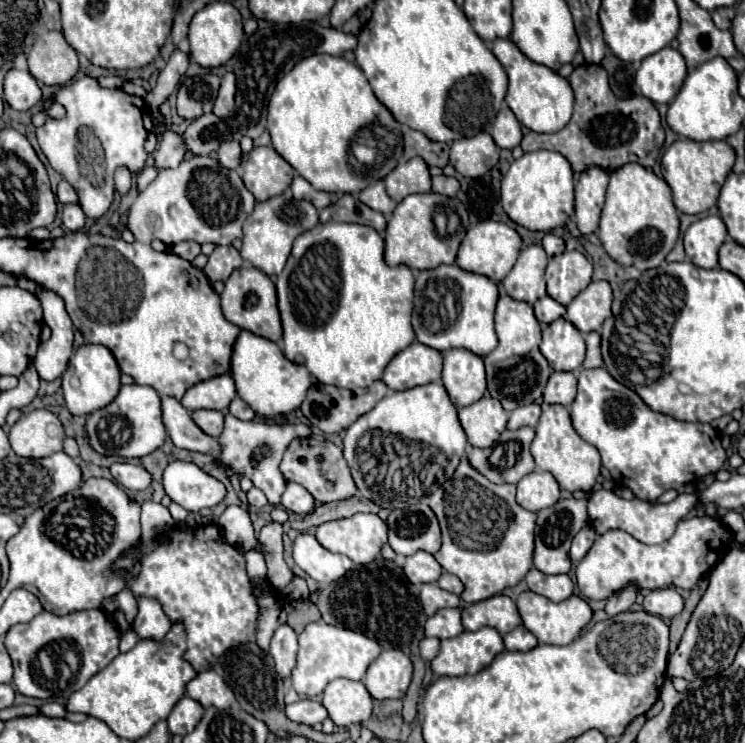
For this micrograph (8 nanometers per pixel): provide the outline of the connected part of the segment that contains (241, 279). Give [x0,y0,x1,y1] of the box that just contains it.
[220,267,282,341]

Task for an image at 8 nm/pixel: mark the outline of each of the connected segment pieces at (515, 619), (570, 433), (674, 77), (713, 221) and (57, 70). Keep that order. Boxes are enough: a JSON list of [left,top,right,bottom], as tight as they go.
[[462,595,522,635],[532,405,602,493],[636,47,686,103],[684,215,726,269],[28,31,78,85]]

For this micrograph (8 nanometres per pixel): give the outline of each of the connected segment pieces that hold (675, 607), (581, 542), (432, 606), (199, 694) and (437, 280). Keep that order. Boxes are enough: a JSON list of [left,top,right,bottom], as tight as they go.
[[644,589,684,619],[570,525,598,563],[420,583,460,617],[186,671,236,709],[412,265,498,357]]

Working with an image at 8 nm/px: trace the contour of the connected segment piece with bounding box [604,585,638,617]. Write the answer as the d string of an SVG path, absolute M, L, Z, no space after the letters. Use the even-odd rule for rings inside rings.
M630 585L630 587L626 587L626 589L622 589L622 591L618 591L618 593L614 593L610 599L608 599L608 603L606 603L606 615L608 617L616 617L618 613L624 613L624 611L628 611L632 605L634 605L634 601L636 601L636 589Z

